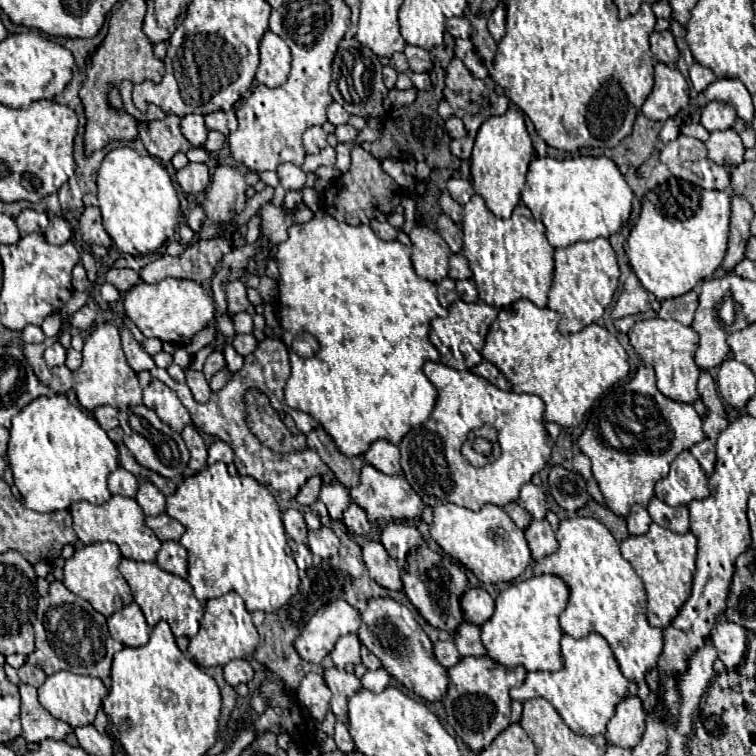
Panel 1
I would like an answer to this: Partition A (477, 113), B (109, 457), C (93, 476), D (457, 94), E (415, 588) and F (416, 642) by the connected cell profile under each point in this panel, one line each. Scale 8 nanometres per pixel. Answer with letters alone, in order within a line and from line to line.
A D
B C
E
F

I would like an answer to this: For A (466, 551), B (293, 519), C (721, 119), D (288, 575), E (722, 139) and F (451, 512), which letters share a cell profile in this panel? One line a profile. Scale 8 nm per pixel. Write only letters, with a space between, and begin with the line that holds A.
A F
B
C
D
E

